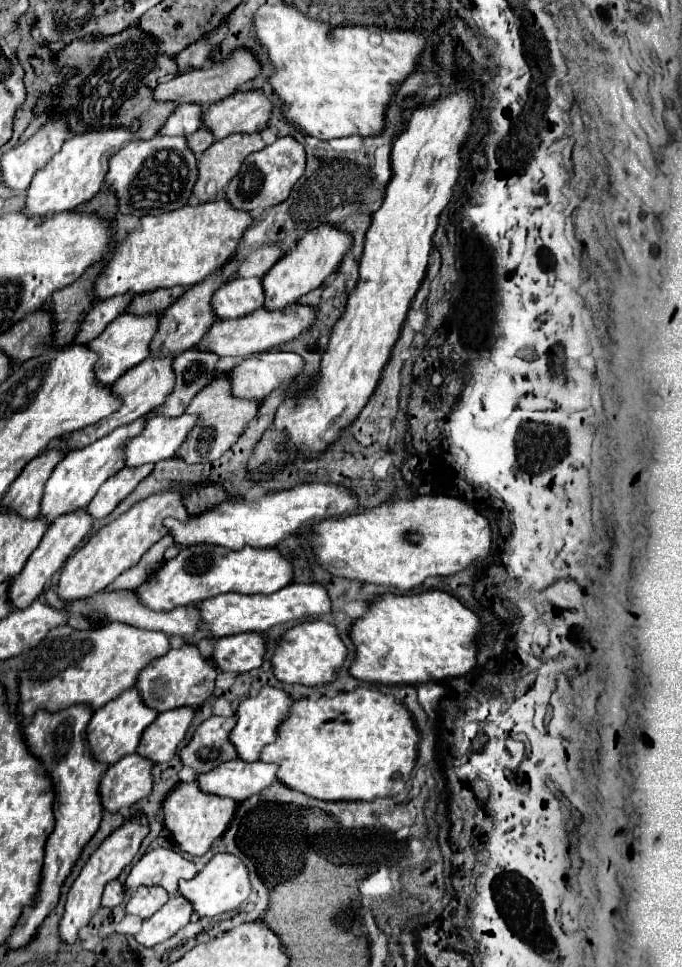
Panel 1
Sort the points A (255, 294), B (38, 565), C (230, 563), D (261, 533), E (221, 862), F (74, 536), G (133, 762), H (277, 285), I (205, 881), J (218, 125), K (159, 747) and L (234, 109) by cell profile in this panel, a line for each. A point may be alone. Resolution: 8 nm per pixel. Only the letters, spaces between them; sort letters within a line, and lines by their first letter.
A
B F
C
D
E I
G
H
J L
K

